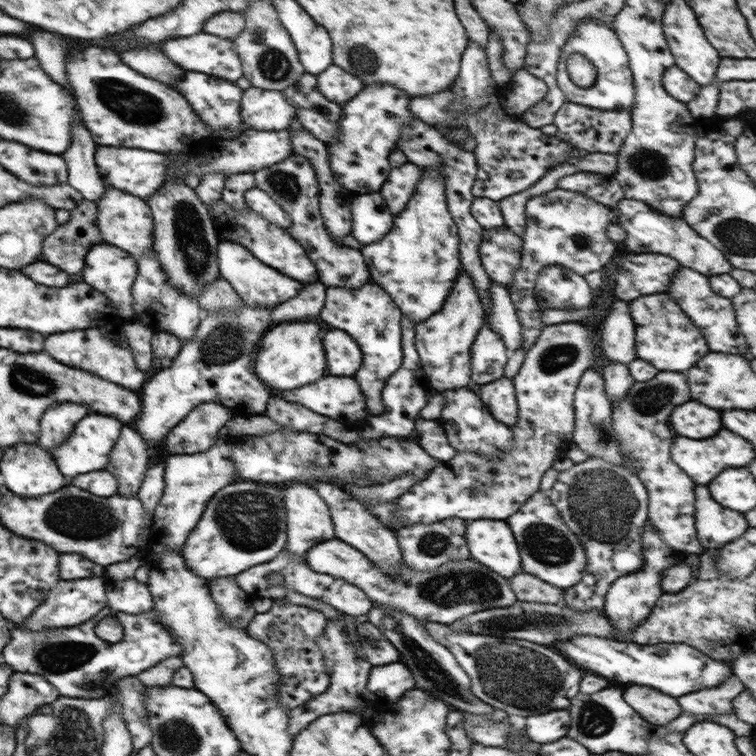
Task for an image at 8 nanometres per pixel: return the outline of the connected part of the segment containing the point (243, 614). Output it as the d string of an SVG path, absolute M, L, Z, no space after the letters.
M235 576L214 578L208 586L224 617L242 630L248 628L248 623L257 615L254 609L256 596L242 590Z

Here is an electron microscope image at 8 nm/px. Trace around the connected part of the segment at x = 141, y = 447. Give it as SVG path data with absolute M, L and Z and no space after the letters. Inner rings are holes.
M122 428L120 436L112 448L108 472L118 481L118 495L137 495L144 480L144 472L148 470L148 446L142 434L132 428Z

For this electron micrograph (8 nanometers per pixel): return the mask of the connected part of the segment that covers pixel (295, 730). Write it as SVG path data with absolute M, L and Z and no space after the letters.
M340 613L338 620L328 620L324 632L316 638L316 643L322 649L325 657L327 672L332 674L332 686L328 686L328 689L323 694L312 698L309 702L290 709L289 732L292 738L298 735L306 726L309 726L310 722L322 716L322 714L350 711L372 701L366 693L369 673L372 667L367 660L364 660L363 650L356 648L356 646L352 648L344 640L342 632L344 632L344 624L346 624L344 620L346 620L346 617L346 615Z

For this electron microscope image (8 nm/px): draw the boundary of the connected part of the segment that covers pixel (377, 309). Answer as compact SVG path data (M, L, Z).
M372 280L366 281L364 285L356 290L348 290L348 288L328 288L326 290L326 304L322 308L322 314L320 318L324 322L328 322L332 328L338 328L338 330L344 330L348 332L352 338L356 338L358 346L362 348L362 366L358 368L358 374L354 374L354 378L358 378L358 383L362 386L362 392L366 396L366 402L368 402L368 410L371 414L382 414L384 412L384 404L382 404L382 389L386 384L386 380L397 372L403 361L402 350L402 321L403 314L399 310L396 303L392 300L392 297L382 289L382 286L378 283L374 283Z

